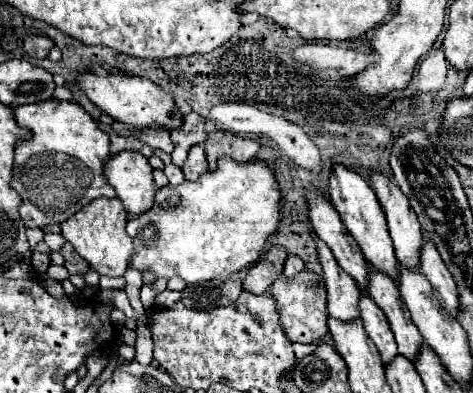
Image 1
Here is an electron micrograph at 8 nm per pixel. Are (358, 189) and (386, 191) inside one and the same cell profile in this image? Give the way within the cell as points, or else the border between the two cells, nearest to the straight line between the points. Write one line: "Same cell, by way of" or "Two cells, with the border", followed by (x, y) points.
Two cells, with the border (368, 179), (368, 183), (375, 191), (377, 200), (385, 213), (388, 231), (394, 244), (394, 253), (398, 263)

